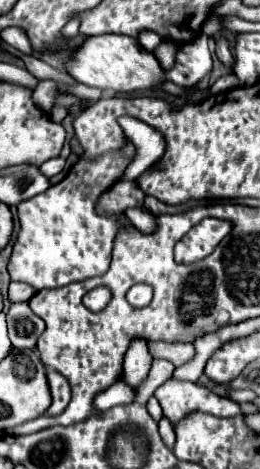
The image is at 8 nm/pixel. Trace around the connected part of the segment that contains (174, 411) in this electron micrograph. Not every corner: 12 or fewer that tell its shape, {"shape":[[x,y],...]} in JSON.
{"shape":[[166,381],[154,391],[164,417],[176,425],[202,411],[240,415],[234,401],[190,381]]}

